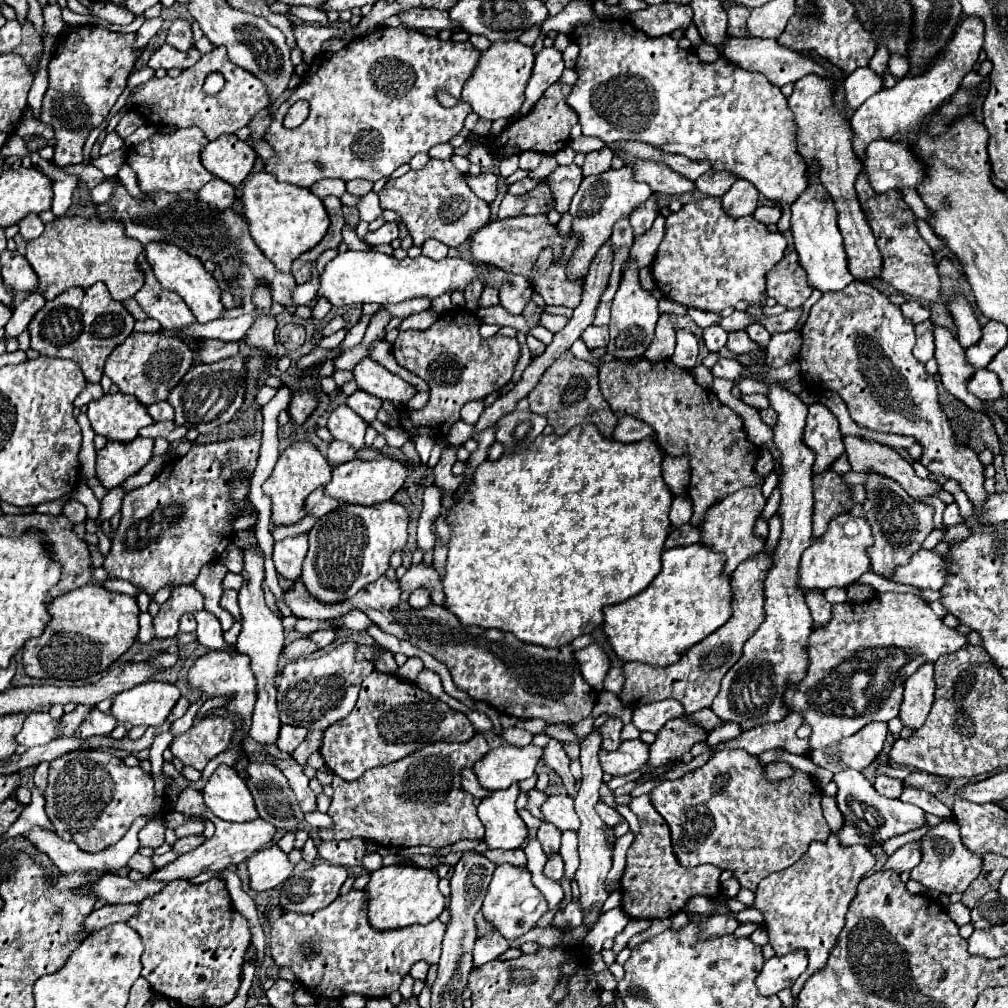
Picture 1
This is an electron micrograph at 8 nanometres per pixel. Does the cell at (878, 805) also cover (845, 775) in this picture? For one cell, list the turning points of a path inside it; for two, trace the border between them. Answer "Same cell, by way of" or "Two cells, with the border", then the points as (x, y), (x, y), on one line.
Same cell, by way of (861, 790)

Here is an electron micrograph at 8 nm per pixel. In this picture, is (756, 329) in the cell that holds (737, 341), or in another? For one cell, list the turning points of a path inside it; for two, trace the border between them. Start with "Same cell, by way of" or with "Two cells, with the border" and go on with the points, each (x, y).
Two cells, with the border (745, 330), (748, 333), (749, 339), (752, 340), (754, 344), (757, 344), (760, 348), (766, 350)

